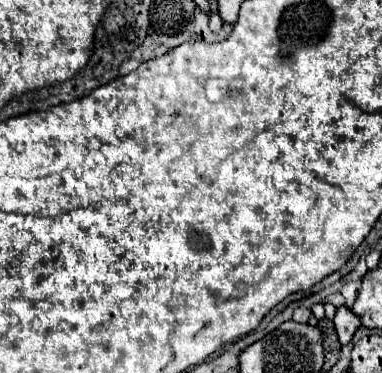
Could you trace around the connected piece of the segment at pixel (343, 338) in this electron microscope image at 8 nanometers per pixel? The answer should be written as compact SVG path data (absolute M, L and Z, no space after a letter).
M345 306L337 308L333 324L335 324L335 330L337 330L337 336L339 336L341 344L347 344L353 338L355 330L361 326L359 318L349 308L345 308Z

